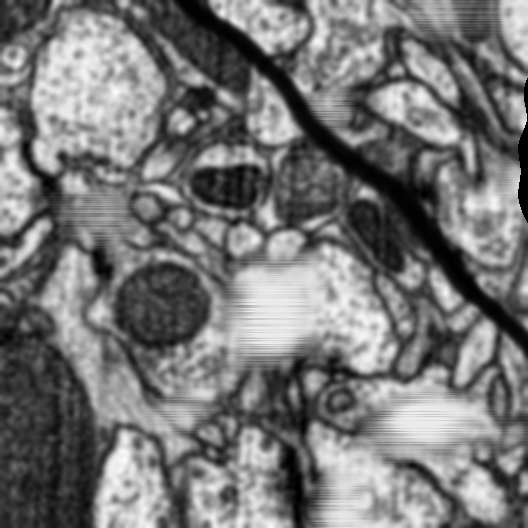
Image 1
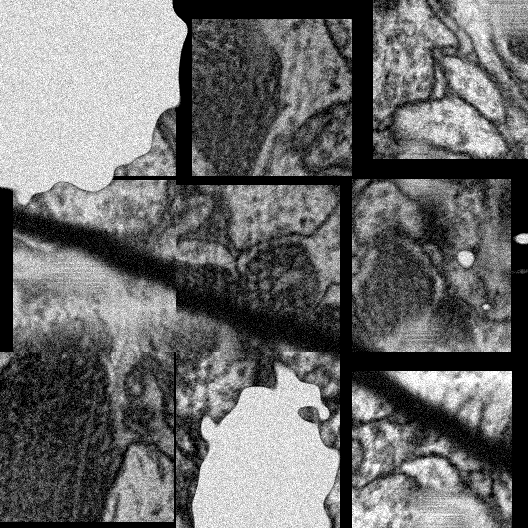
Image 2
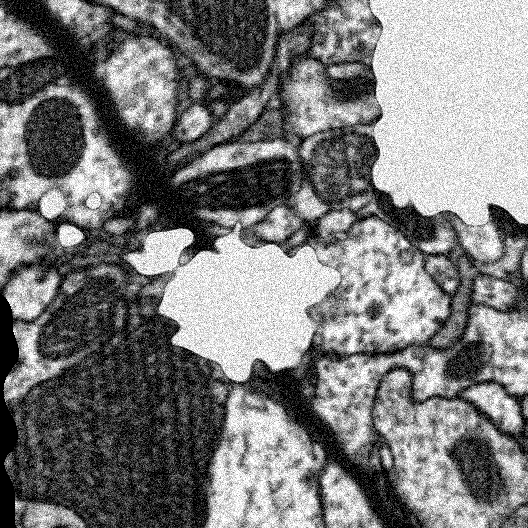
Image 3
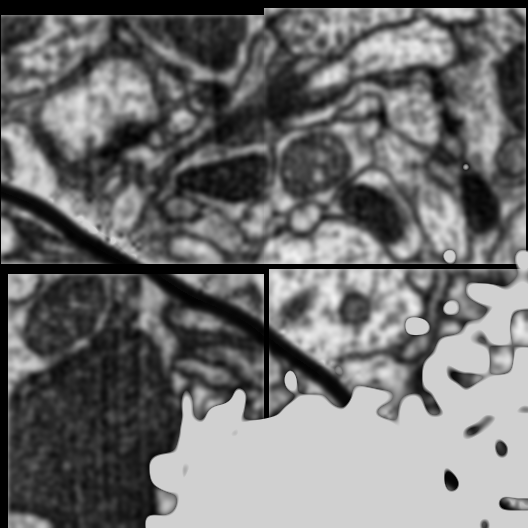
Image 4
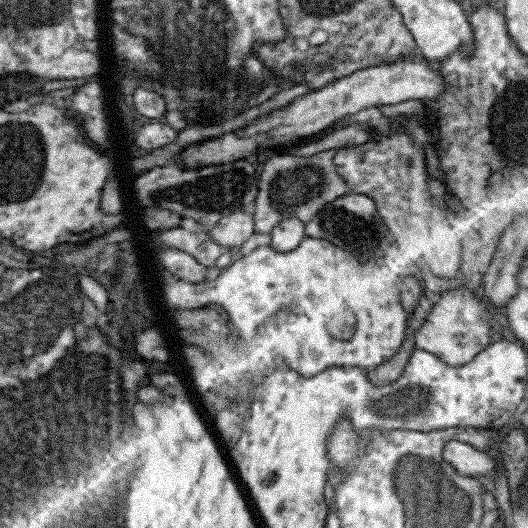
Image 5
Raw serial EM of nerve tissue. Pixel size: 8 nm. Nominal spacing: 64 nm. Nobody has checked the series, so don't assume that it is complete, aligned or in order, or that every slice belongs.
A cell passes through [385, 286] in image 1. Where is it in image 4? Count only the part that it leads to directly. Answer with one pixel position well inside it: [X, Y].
[422, 275]

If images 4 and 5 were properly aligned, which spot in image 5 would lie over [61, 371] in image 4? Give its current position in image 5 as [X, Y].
[21, 383]

